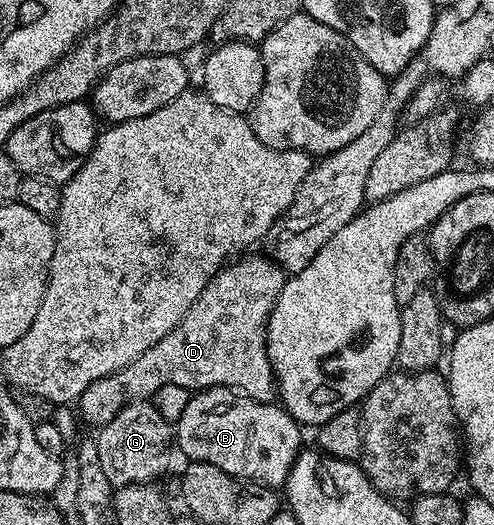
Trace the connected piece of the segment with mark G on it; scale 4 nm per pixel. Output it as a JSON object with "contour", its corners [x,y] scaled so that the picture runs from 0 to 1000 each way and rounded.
{"contour":[[[273,764],[243,779],[243,787],[235,787],[235,794],[227,794],[227,802],[196,823],[194,838],[202,886],[211,890],[211,903],[231,931],[269,920],[310,922],[336,897],[336,857],[348,851],[348,808],[316,783],[304,764]]]}

